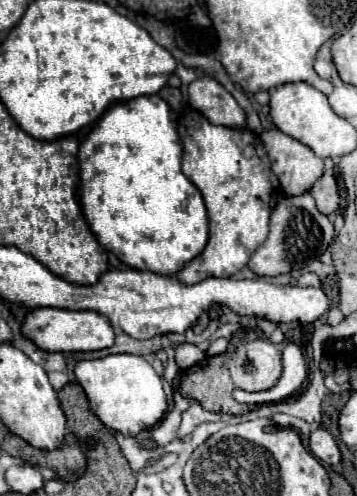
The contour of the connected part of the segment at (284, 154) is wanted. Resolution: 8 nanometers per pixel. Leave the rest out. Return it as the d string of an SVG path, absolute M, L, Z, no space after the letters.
M278 128L260 134L272 162L272 172L278 176L282 190L290 196L308 192L324 174L324 162L308 146L286 136Z

